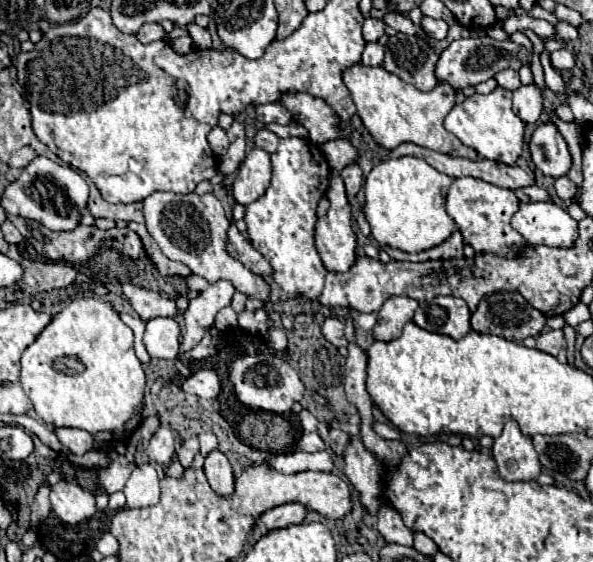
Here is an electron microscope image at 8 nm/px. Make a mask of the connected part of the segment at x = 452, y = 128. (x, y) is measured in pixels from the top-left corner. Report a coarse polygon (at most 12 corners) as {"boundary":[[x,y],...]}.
{"boundary":[[511,91],[471,95],[445,129],[481,157],[515,165],[525,123]]}

